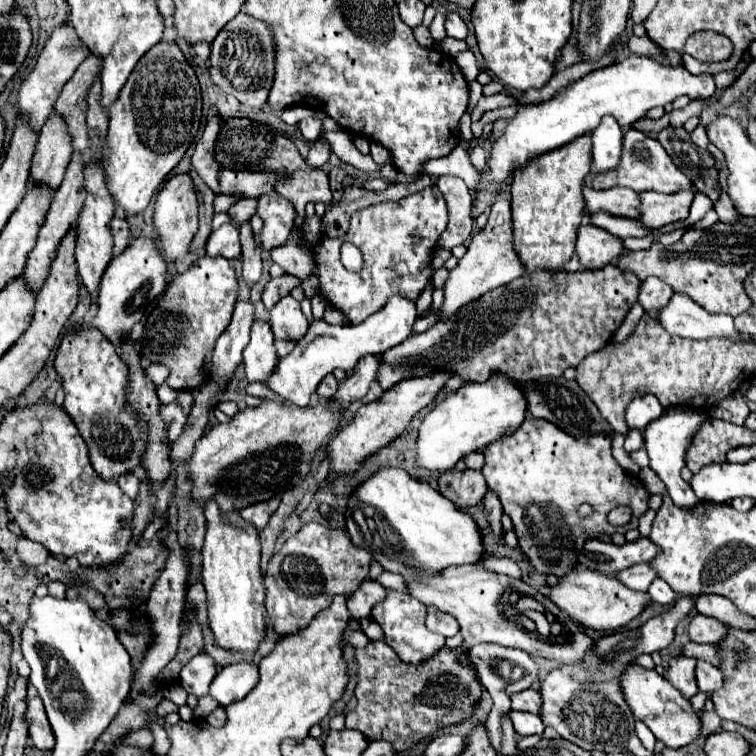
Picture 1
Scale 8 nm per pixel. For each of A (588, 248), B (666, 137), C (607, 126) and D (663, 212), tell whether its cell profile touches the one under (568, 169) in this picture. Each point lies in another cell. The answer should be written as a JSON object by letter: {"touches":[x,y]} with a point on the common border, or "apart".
{"A":{"touches":[576,236]},"B":"apart","C":{"touches":[591,154]},"D":"apart"}

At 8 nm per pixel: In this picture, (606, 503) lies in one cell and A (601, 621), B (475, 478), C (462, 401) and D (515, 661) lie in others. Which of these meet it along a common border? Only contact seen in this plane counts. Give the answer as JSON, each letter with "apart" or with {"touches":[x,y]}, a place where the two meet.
{"A":{"touches":[568,572]},"B":{"touches":[485,479]},"C":{"touches":[504,434]},"D":"apart"}

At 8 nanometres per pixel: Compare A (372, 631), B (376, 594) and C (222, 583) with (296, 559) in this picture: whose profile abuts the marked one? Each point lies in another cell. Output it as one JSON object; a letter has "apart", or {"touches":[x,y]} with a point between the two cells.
{"A":"apart","B":{"touches":[357,587]},"C":{"touches":[265,601]}}

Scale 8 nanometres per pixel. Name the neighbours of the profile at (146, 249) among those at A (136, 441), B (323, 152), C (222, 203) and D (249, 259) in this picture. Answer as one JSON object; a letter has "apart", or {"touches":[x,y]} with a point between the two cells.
{"A":{"touches":[103,335]},"B":"apart","C":"apart","D":"apart"}

